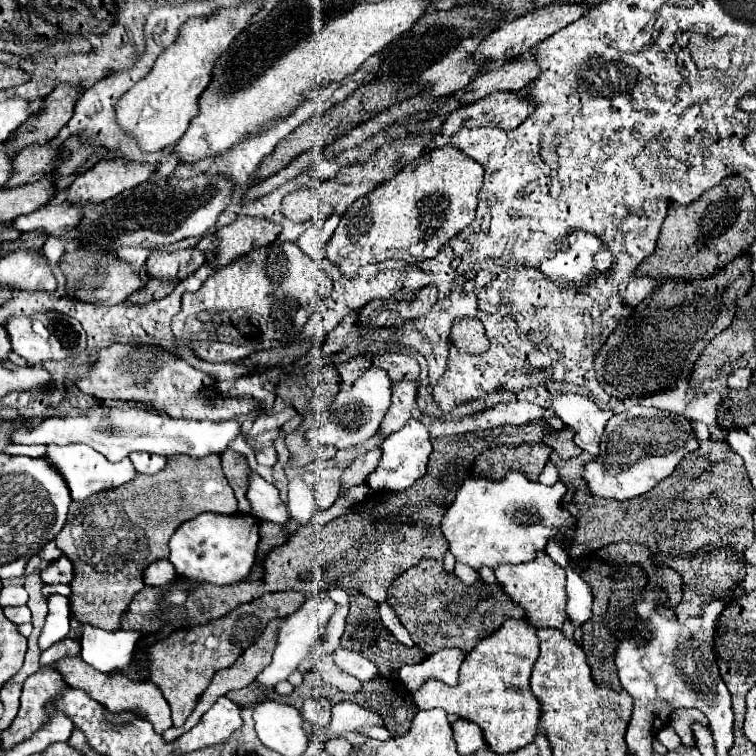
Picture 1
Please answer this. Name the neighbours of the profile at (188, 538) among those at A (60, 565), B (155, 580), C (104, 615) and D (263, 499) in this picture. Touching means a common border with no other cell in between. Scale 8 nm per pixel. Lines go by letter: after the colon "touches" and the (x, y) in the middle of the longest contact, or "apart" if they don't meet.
A: apart
B: touches (172, 566)
C: touches (193, 518)
D: touches (257, 517)

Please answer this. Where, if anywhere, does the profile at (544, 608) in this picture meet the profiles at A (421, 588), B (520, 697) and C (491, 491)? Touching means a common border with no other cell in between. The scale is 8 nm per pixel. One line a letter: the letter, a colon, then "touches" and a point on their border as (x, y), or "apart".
A: touches (512, 599)
B: touches (530, 623)
C: touches (521, 562)

